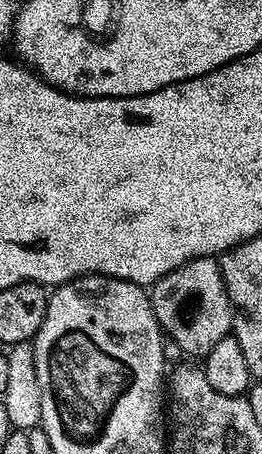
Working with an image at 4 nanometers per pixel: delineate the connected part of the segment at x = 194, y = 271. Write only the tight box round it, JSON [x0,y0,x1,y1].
[151,258,233,357]

